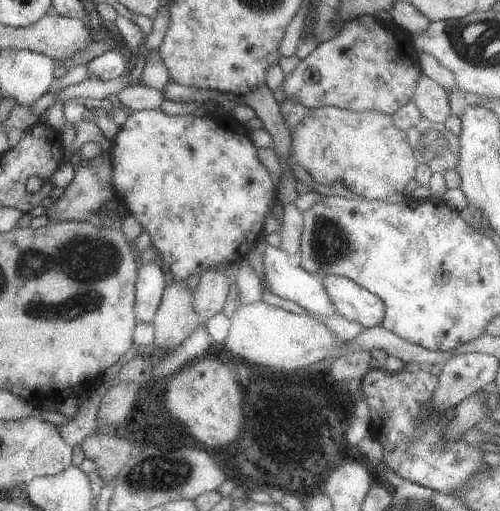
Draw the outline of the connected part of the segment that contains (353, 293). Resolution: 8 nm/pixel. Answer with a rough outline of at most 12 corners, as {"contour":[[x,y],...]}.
{"contour":[[324,276],[339,316],[370,329],[382,324],[384,302],[356,282]]}

